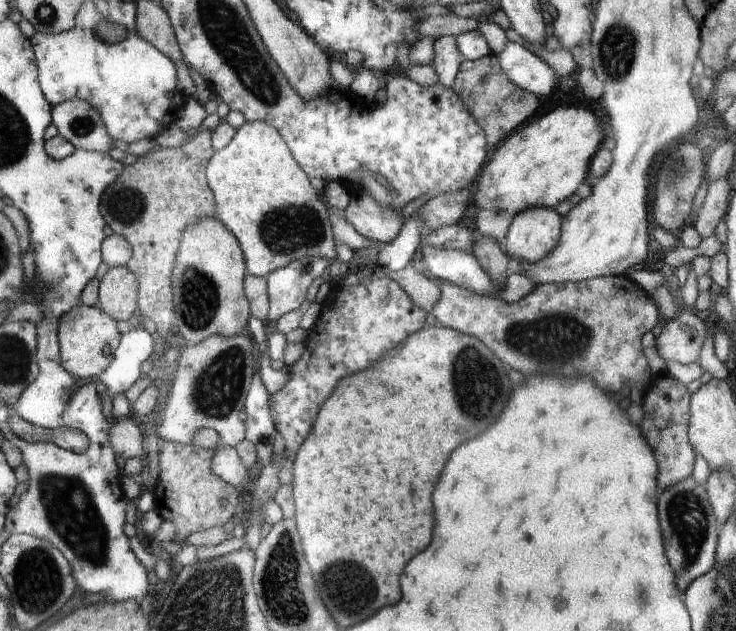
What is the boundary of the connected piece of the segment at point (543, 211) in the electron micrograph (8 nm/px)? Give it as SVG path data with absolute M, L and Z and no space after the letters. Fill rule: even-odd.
M527 207L516 212L506 232L505 254L509 260L537 262L557 244L560 222L554 208Z

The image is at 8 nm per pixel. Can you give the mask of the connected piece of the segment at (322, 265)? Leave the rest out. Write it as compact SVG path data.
M301 257L283 269L274 270L266 276L271 304L268 320L271 324L284 314L299 311L307 298L307 290L315 278L325 278L331 261L323 257Z

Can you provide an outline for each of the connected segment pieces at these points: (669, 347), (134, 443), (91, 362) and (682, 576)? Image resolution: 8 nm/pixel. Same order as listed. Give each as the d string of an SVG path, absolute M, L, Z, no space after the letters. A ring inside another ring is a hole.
M685 307L675 318L668 320L654 344L660 358L691 364L698 359L705 337L705 325Z
M127 419L114 422L110 435L112 447L117 456L124 459L141 459L147 468L149 458L147 457L145 436L141 432L140 426L133 420Z
M79 304L73 307L69 314L63 315L63 320L58 326L58 335L62 365L78 380L89 380L103 374L115 360L116 350L122 339L122 335L117 330L117 320L98 304L92 306Z
M691 476L659 490L655 506L659 512L664 555L675 577L677 590L683 594L694 578L705 574L713 566L719 524L704 486L696 483Z

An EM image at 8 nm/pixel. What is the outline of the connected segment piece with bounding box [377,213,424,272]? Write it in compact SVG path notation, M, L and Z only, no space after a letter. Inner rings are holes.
M413 213L404 224L399 236L395 241L386 244L383 247L377 258L377 265L387 272L402 271L407 264L411 262L413 253L416 249L416 243L422 236L424 224L422 218Z

